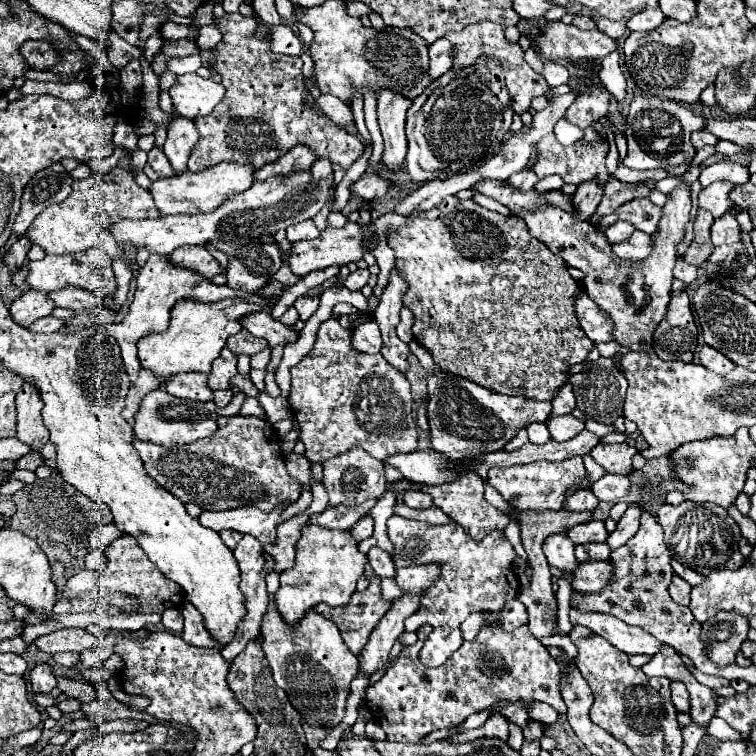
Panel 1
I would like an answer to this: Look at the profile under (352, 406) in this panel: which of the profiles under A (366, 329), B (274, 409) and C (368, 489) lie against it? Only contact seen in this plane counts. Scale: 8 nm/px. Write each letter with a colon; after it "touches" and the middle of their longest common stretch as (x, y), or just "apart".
A: touches (359, 349)
B: touches (291, 408)
C: touches (350, 450)

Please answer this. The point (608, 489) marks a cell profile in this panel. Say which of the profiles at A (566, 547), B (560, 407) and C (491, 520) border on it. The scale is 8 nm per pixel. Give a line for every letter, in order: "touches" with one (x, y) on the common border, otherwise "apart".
A: apart
B: apart
C: apart

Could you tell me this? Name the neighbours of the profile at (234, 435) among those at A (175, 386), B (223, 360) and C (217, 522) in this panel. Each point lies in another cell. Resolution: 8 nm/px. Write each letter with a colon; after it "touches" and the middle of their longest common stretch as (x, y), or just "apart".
A: apart
B: apart
C: touches (248, 505)

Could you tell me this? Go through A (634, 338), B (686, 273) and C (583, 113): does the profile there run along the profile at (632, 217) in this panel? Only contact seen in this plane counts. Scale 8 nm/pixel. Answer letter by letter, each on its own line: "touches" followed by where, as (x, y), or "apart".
A: touches (659, 222)
B: apart
C: apart

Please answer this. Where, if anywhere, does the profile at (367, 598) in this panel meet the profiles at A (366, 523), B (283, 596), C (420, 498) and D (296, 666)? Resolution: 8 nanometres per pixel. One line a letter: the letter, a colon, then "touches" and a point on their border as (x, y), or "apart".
A: apart
B: touches (336, 606)
C: apart
D: touches (337, 628)

